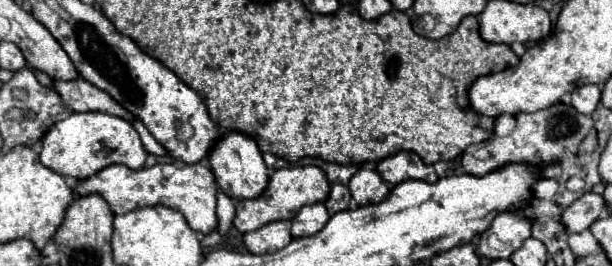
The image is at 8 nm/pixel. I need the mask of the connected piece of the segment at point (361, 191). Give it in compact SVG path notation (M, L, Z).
M359 169L349 181L349 189L357 205L379 203L389 193L389 185L373 169Z

